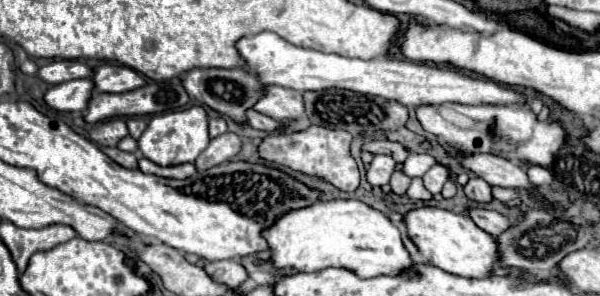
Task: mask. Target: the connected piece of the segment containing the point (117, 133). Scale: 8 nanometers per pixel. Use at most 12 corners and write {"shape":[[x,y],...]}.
{"shape":[[124,119],[96,123],[88,135],[98,147],[116,147],[128,135]]}

